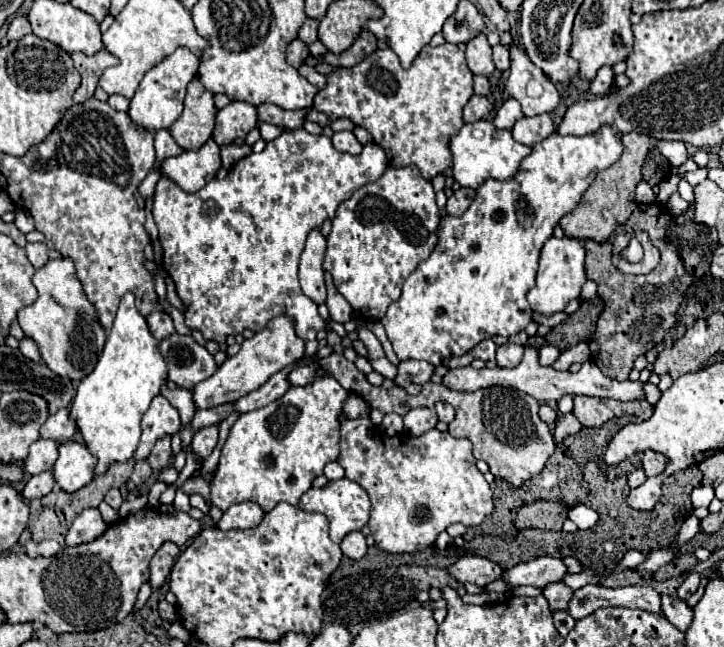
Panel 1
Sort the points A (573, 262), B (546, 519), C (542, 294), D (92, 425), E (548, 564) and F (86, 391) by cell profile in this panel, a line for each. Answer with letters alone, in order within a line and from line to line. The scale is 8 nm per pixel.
A C
B
D F
E

